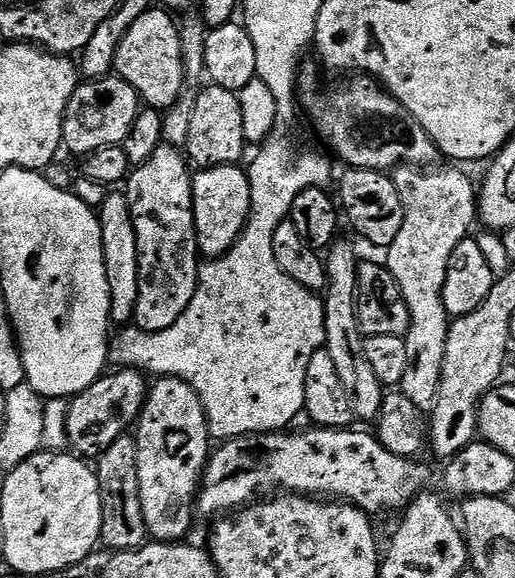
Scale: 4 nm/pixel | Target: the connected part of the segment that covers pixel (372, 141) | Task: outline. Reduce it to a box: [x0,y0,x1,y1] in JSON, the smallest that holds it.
[297,61,440,172]

